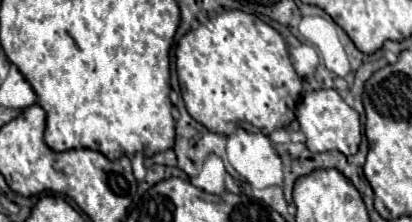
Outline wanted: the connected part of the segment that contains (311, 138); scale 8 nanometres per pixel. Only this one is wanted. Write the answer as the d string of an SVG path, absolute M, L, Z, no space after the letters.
M312 90L306 92L298 104L296 120L300 124L300 132L306 136L306 148L310 152L328 152L338 150L346 156L358 152L358 144L362 140L362 124L360 116L354 108L350 108L336 90Z

